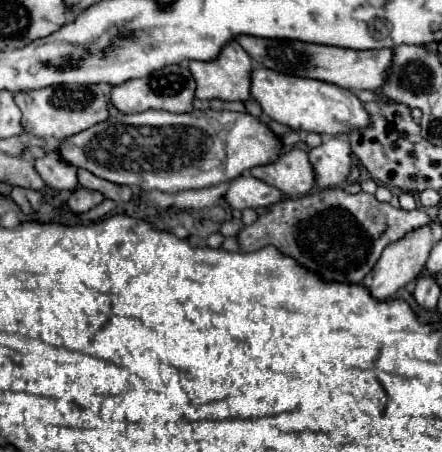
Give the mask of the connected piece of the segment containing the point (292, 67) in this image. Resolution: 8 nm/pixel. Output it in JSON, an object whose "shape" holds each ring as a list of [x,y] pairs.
{"shape":[[[239,36],[237,42],[249,52],[255,66],[271,68],[281,74],[301,76],[301,78],[315,78],[323,82],[337,84],[347,90],[379,90],[389,78],[389,68],[393,62],[393,50],[349,50],[337,46],[323,46],[323,44],[301,44],[301,42],[279,42],[279,40],[265,40],[255,36]]]}

